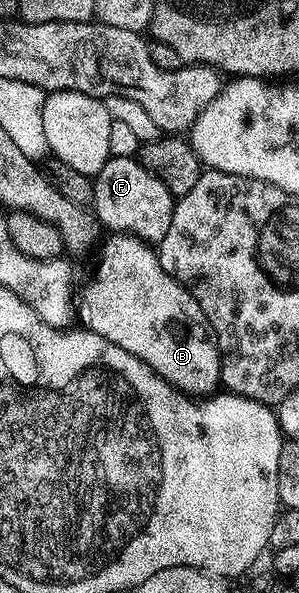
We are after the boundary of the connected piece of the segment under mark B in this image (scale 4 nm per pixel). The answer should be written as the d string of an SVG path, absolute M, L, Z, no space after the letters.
M113 232L113 233L110 233L108 237L109 239L107 239L106 242L103 243L101 246L101 259L98 260L97 267L95 267L93 270L93 279L91 279L90 282L87 283L86 286L82 288L82 290L81 290L81 287L79 290L79 318L82 318L82 320L85 321L82 323L84 323L87 329L90 330L91 332L95 332L99 336L103 336L107 340L111 340L111 344L119 344L119 348L123 348L123 352L131 352L131 356L135 356L139 360L143 360L143 364L147 364L147 368L151 368L152 370L154 370L155 373L158 376L160 376L160 378L162 378L163 380L167 380L174 388L176 388L176 390L179 390L182 393L188 394L190 396L212 395L214 391L218 389L218 386L221 380L221 354L217 350L217 344L213 340L213 336L209 327L205 325L205 317L202 316L201 310L199 309L199 307L197 307L196 302L190 299L188 290L186 290L184 286L180 286L179 283L177 283L177 281L175 281L175 279L172 278L168 274L168 272L166 272L166 270L162 268L162 266L159 264L159 260L157 259L157 251L156 249L154 249L152 245L150 245L150 243L143 242L141 241L141 239L135 238L131 234L119 234L119 233Z

